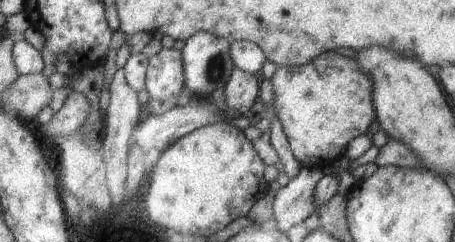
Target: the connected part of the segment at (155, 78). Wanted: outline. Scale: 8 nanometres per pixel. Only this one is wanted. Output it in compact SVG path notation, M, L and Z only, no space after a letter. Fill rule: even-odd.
M162 48L149 58L145 89L149 97L163 103L177 97L185 88L182 52L175 48Z

